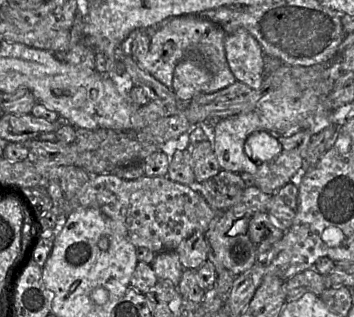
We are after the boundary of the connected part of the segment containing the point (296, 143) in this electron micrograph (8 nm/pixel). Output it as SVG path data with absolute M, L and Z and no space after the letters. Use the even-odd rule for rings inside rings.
M300 130L290 137L278 137L281 146L278 155L261 162L255 174L244 172L239 175L248 185L254 185L262 192L273 195L304 168L305 153L311 137L308 130Z

